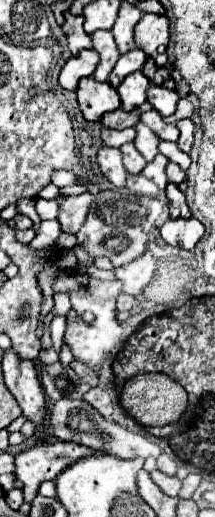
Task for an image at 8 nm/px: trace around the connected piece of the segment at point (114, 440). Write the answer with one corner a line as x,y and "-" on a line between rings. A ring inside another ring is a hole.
62,398
58,400
52,408
50,408
50,434
56,436
58,440
64,442
76,442
76,444
84,444
90,446
94,450
102,450
108,452
116,458
124,458
124,460
134,460
134,458
158,458
162,452
160,448
150,442
148,438
134,434
126,428
122,428
120,424
102,418
86,400
70,400
70,398

